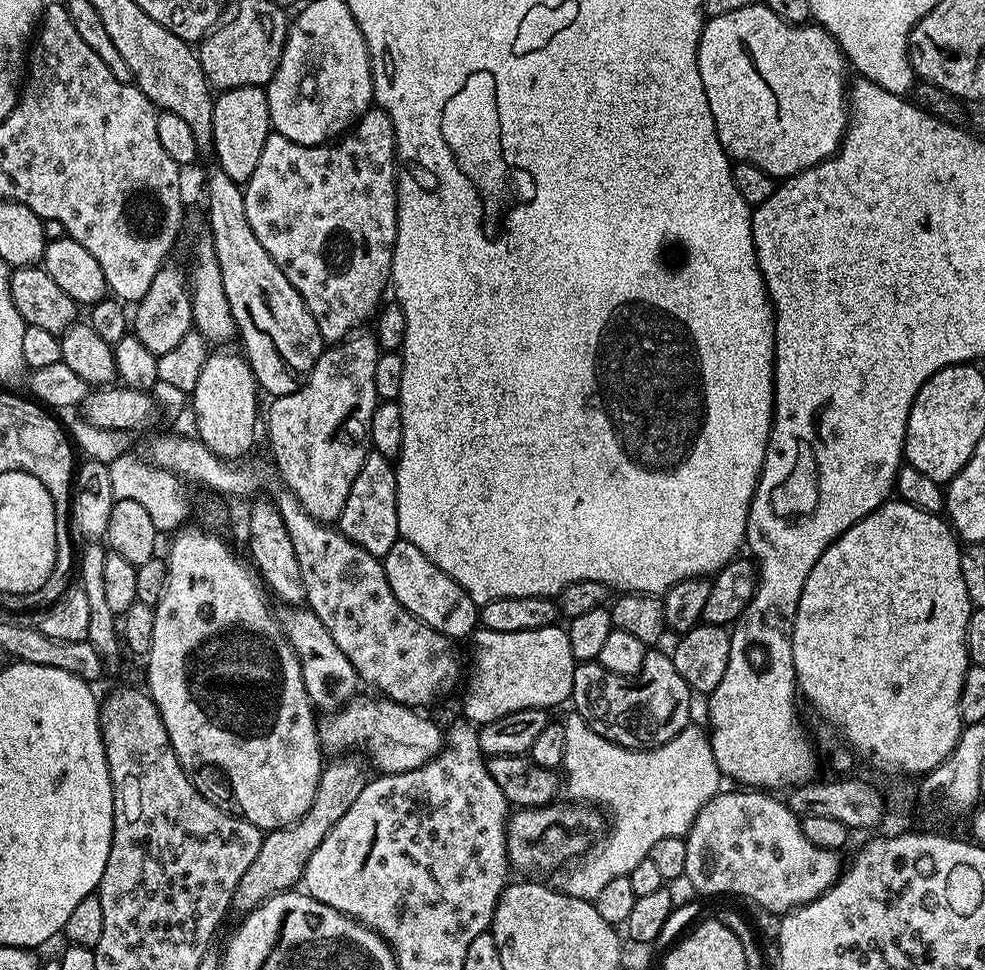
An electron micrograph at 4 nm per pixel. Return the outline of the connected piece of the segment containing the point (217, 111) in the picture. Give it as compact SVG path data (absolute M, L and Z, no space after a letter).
M238 86L225 88L213 99L214 122L212 123L211 151L216 151L215 163L226 175L241 186L247 184L250 174L258 166L262 146L270 134L272 119L268 113L268 93L263 87Z

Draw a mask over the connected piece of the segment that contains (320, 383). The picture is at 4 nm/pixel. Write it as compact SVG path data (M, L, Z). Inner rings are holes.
M357 330L351 336L325 347L316 365L300 385L297 392L275 397L268 408L267 447L272 447L272 460L284 479L287 491L304 507L306 514L323 524L339 521L342 506L350 494L350 486L360 473L366 455L366 441L370 418L374 414L378 397L374 390L374 366L381 354L381 347L371 331Z

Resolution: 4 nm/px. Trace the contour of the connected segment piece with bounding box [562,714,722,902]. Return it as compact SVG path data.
M575 714L563 717L562 723L566 730L562 788L565 793L568 791L567 799L584 806L599 806L610 817L610 823L603 835L563 873L566 883L584 884L584 888L572 888L571 896L595 902L598 893L613 878L628 876L630 870L638 866L638 862L646 860L650 850L660 839L687 836L694 818L698 818L698 810L702 810L702 806L706 806L706 802L710 802L710 798L721 791L722 777L718 762L714 762L711 735L705 729L703 732L696 722L689 723L687 728L674 734L674 738L657 748L618 746L602 734L594 734L587 722Z

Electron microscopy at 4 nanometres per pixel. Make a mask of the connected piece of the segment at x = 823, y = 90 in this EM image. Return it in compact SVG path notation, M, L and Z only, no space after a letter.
M758 2L754 6L742 6L742 10L730 10L730 14L711 17L705 23L700 35L698 70L702 74L702 86L706 86L706 102L710 102L710 114L714 114L716 133L725 152L733 161L758 166L774 178L787 178L821 164L829 156L835 156L840 149L840 143L844 141L844 134L848 131L850 115L850 100L846 95L849 69L846 67L844 52L838 46L838 42L819 24L815 22L788 24L782 18L778 18L778 14L774 14L774 10L770 10L764 2Z

